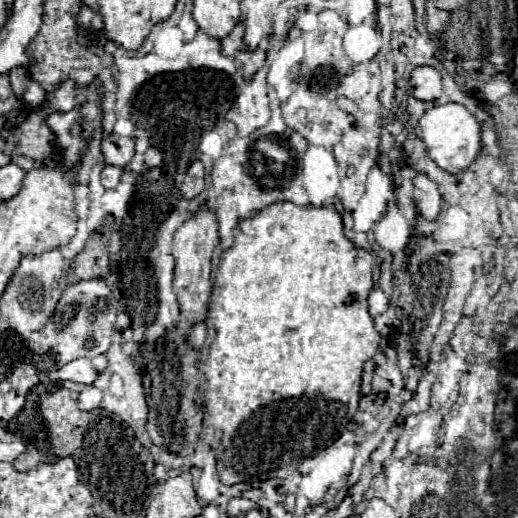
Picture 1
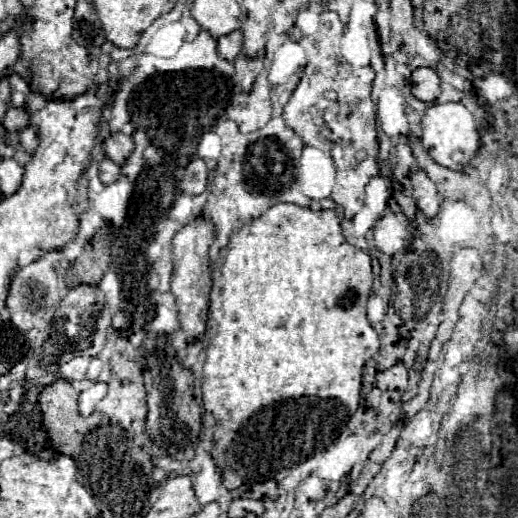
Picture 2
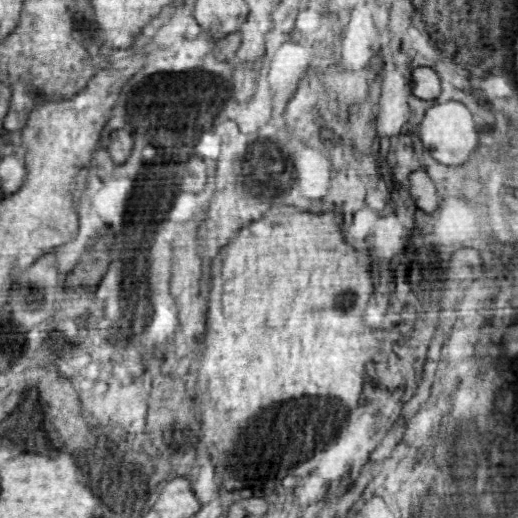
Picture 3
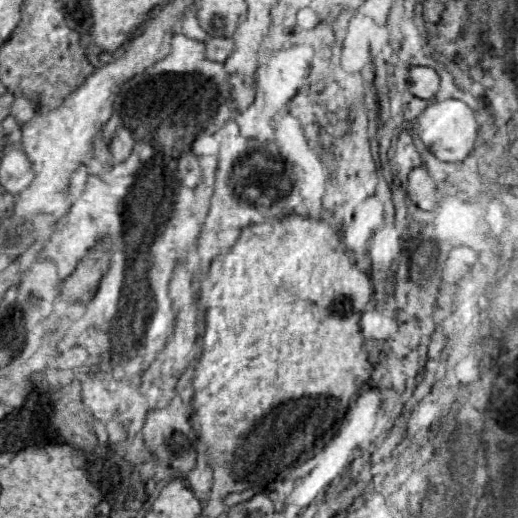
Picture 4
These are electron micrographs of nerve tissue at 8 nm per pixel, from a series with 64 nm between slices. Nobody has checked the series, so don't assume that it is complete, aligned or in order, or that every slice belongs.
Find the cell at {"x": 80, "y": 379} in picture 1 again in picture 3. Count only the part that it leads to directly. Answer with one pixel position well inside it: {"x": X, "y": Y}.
{"x": 70, "y": 367}

